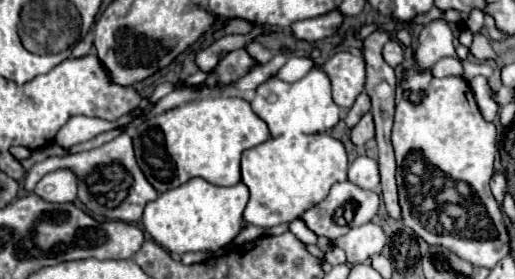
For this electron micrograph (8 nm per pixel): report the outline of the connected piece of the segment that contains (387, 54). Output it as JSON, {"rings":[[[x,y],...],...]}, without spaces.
{"rings":[[[395,39],[387,41],[385,47],[383,47],[383,57],[385,57],[385,61],[387,61],[391,67],[397,67],[397,65],[403,61],[403,49],[401,49],[401,45],[399,45]]]}

